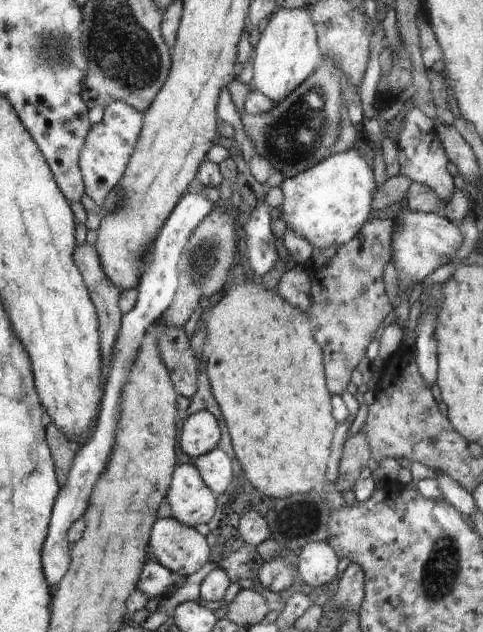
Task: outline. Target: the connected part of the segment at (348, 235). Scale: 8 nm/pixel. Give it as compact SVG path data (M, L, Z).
M352 148L328 155L308 170L285 179L280 185L284 196L282 218L288 228L314 248L346 245L358 236L370 216L374 194L373 168L366 164L360 153Z

